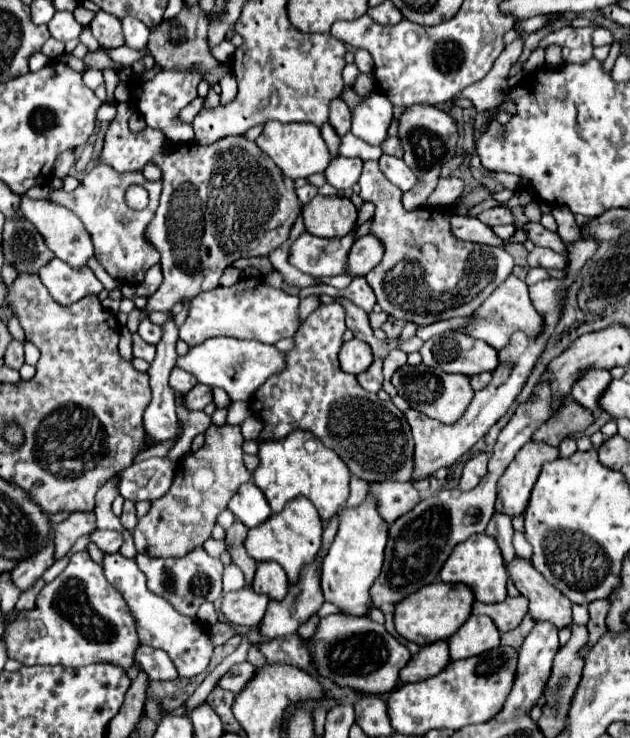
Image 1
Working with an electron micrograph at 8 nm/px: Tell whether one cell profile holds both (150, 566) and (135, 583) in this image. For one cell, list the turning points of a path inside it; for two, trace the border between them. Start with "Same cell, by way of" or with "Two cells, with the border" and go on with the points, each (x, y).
Two cells, with the border (135, 559), (140, 571), (145, 575), (147, 588), (152, 593), (166, 599), (178, 613), (196, 618)

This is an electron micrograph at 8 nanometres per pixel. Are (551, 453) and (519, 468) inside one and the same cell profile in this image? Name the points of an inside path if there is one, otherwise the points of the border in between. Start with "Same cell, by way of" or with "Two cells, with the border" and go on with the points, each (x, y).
Same cell, by way of (535, 459)

